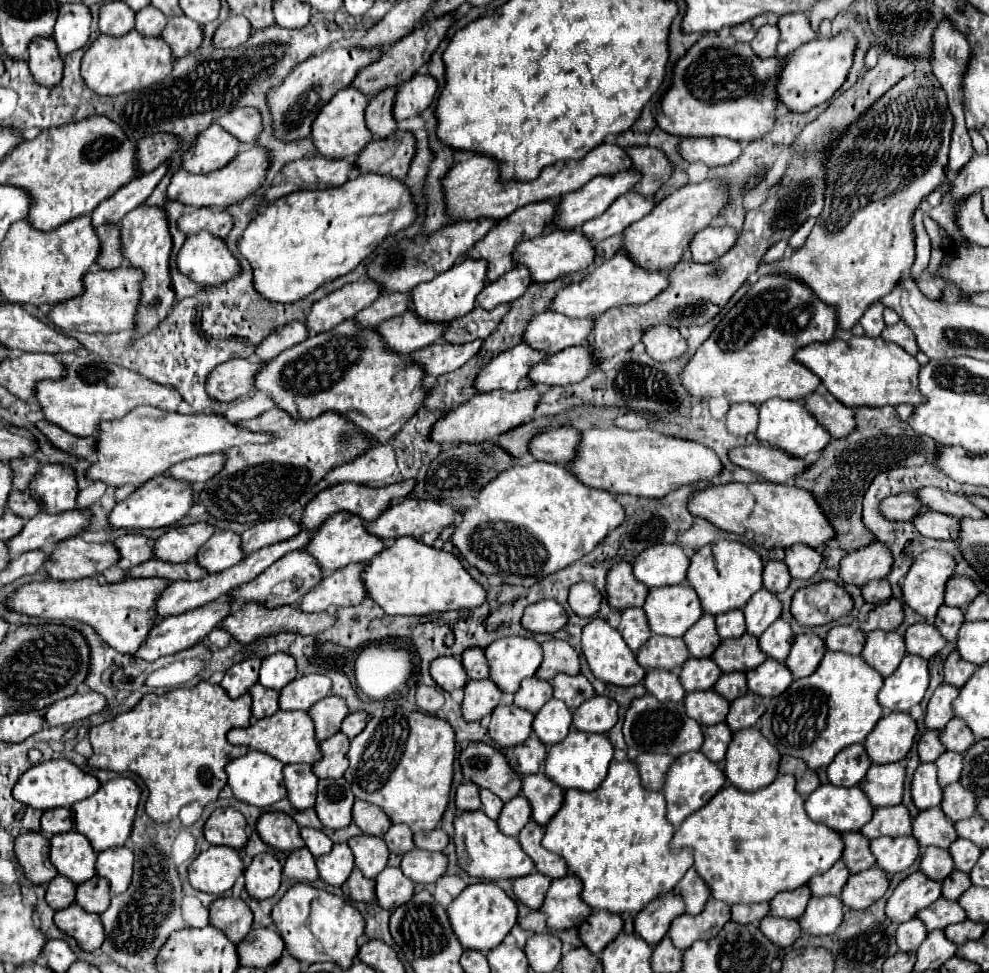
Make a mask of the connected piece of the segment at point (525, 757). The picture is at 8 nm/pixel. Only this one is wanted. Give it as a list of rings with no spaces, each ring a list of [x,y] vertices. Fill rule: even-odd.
[[[530,736],[524,744],[514,748],[512,768],[522,776],[536,774],[536,772],[540,772],[544,758],[546,758],[546,746],[542,746],[542,742],[538,742],[538,738]]]

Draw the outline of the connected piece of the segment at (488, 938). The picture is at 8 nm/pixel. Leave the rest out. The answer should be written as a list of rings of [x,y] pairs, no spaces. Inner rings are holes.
[[[478,882],[472,886],[466,886],[458,898],[454,898],[448,904],[448,916],[452,922],[452,928],[464,948],[470,950],[482,950],[484,954],[492,950],[492,946],[480,946],[480,944],[502,944],[506,934],[514,928],[518,920],[518,904],[512,900],[500,886],[494,882]],[[480,946],[480,948],[472,948]]]

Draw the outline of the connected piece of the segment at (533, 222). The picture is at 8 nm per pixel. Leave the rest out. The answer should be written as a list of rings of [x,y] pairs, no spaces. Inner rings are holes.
[[[536,202],[536,204],[522,206],[522,208],[514,210],[514,214],[506,216],[504,220],[500,220],[482,240],[478,240],[476,246],[466,252],[466,258],[486,258],[486,262],[490,266],[490,270],[486,272],[486,278],[488,278],[488,282],[494,282],[498,276],[502,276],[502,274],[506,274],[508,270],[514,268],[512,252],[518,246],[518,242],[532,240],[532,238],[540,236],[542,230],[546,226],[550,226],[554,214],[556,214],[556,204],[554,202]]]

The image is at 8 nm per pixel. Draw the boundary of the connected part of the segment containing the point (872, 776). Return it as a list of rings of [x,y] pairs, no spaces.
[[[902,762],[882,764],[882,766],[872,764],[868,774],[858,786],[862,786],[862,790],[868,794],[870,802],[876,808],[894,806],[902,802],[904,778],[906,778],[906,768]]]

